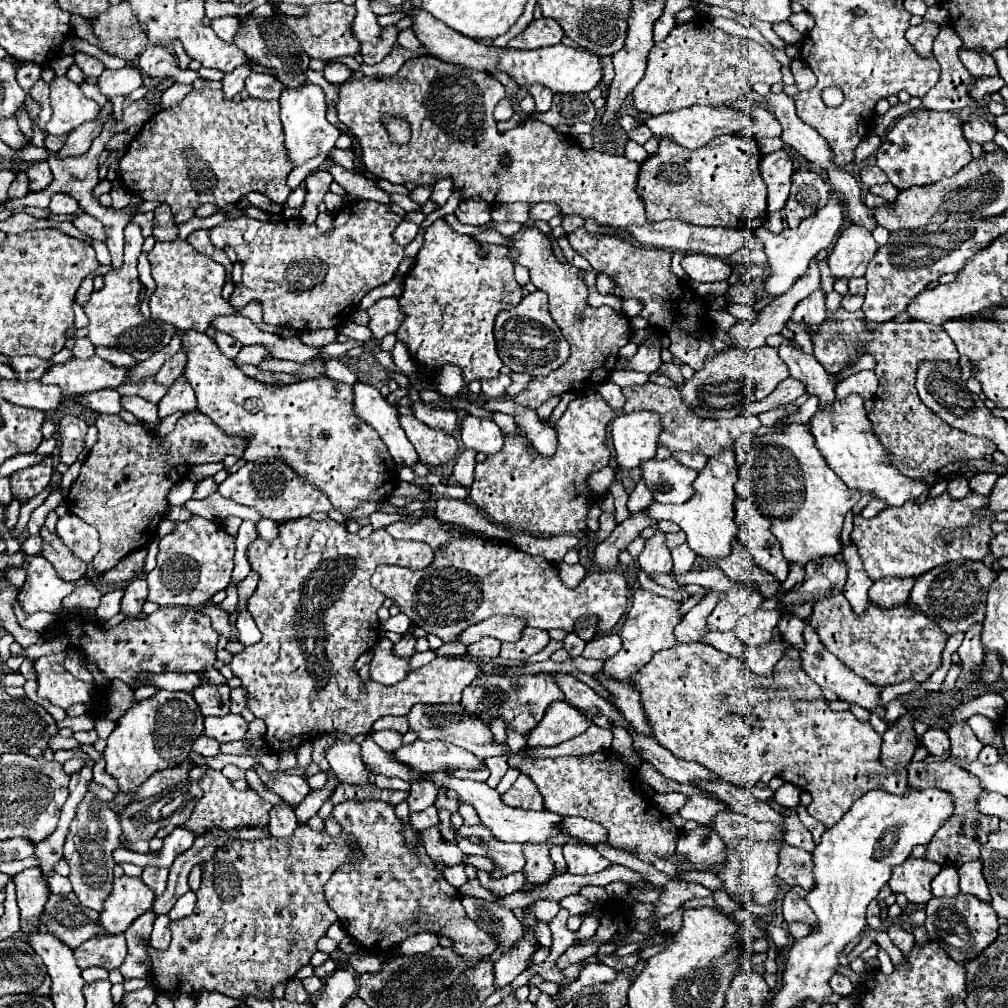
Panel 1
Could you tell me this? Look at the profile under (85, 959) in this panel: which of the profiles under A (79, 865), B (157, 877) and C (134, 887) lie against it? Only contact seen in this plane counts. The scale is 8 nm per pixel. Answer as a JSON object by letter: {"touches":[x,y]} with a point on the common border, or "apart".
{"A":"apart","B":"apart","C":{"touches":[115,933]}}

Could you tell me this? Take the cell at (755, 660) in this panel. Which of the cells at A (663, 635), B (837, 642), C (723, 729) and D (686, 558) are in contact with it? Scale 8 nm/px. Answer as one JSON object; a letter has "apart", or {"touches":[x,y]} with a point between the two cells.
{"A":"apart","B":"apart","C":{"touches":[763,676]},"D":"apart"}

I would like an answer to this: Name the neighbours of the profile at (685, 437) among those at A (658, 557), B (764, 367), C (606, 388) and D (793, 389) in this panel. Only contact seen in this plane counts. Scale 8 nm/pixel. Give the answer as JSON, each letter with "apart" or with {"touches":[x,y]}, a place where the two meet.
{"A":"apart","B":{"touches":[696,413]},"C":{"touches":[624,397]},"D":{"touches":[749,415]}}

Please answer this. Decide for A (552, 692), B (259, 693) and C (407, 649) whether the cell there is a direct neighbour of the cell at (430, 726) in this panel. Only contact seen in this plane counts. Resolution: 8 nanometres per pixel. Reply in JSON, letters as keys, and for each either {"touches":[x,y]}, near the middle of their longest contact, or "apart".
{"A":{"touches":[473,714]},"B":{"touches":[430,704]},"C":"apart"}

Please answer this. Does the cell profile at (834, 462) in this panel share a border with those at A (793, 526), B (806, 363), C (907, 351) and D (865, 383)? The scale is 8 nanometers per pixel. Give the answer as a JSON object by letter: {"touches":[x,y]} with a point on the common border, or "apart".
{"A":{"touches":[828,464]},"B":{"touches":[829,405]},"C":{"touches":[881,443]},"D":{"touches":[849,395]}}

